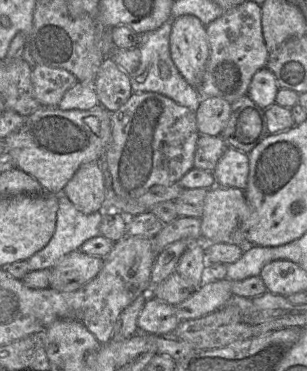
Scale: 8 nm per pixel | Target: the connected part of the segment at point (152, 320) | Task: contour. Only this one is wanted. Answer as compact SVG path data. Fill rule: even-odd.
M148 296L138 316L137 326L139 332L170 335L180 322L174 305Z

